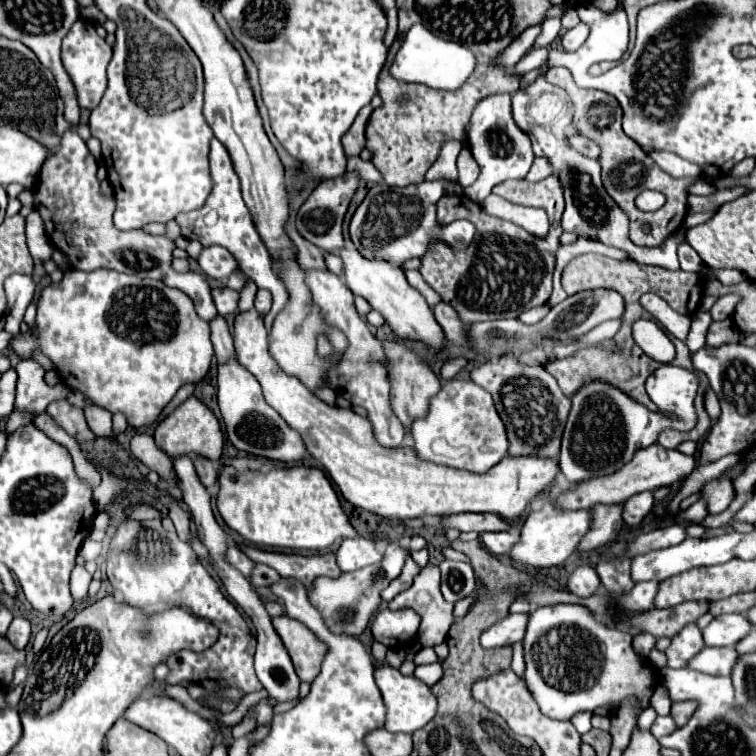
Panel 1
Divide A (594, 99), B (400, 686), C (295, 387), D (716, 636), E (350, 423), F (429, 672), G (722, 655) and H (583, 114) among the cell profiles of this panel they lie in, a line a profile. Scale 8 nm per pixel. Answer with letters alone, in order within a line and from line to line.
A H
B
C E
D
F
G

